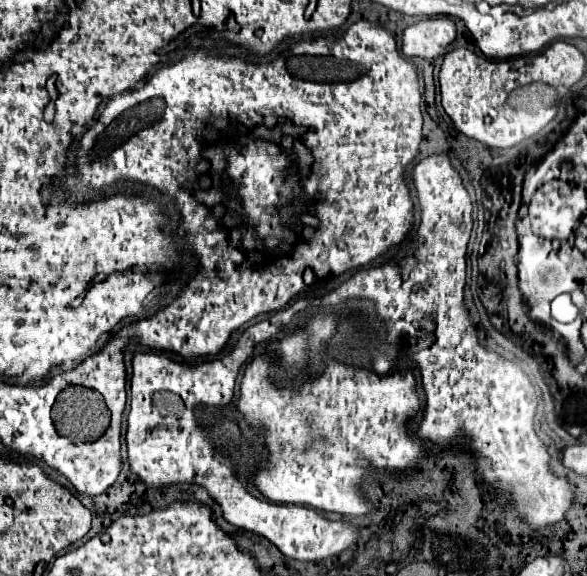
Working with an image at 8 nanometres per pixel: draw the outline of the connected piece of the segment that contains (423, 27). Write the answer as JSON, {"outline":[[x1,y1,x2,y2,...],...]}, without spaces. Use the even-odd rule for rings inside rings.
{"outline":[[429,17,419,23,409,25,403,31,403,45,401,51,407,57,425,57,425,59,435,59,447,51,447,45,455,39,455,21,451,17]]}

